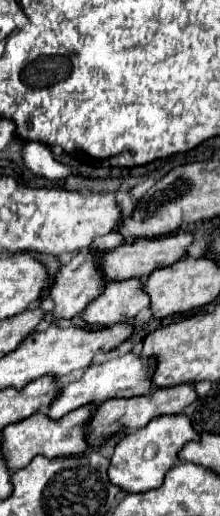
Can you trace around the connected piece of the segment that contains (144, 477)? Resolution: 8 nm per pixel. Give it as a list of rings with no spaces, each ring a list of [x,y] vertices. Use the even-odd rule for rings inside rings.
[[[164,415],[152,419],[146,427],[128,433],[124,439],[116,443],[114,455],[110,457],[108,475],[114,485],[128,493],[144,493],[156,487],[162,487],[166,471],[174,467],[178,461],[178,453],[188,441],[196,441],[198,433],[192,427],[190,417],[186,415]]]

